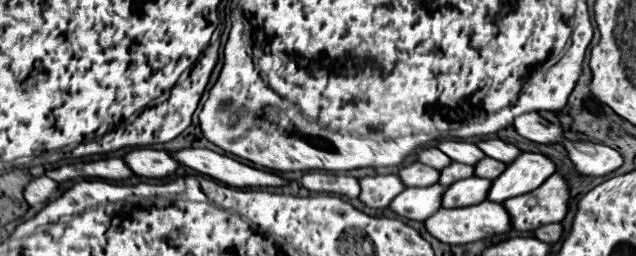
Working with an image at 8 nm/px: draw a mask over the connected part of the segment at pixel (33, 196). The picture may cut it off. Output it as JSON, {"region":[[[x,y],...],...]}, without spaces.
{"region":[[[38,176],[34,178],[28,188],[24,190],[24,198],[30,206],[34,204],[46,204],[48,200],[52,200],[58,194],[58,182],[50,180],[48,176]]]}

